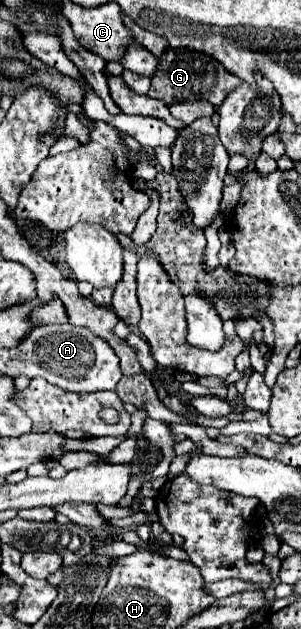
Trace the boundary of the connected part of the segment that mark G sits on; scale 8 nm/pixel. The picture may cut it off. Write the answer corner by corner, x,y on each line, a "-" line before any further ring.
168,48
166,54
158,58
156,74
152,76
152,86
148,90
150,98
162,100
166,106
172,106
172,102
186,102
186,100
208,100
214,106
220,106
222,100
228,96
232,88
236,88
240,82
234,74
228,74
220,62
216,62
208,54
200,54
196,50
172,50

